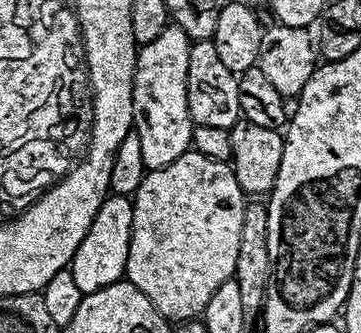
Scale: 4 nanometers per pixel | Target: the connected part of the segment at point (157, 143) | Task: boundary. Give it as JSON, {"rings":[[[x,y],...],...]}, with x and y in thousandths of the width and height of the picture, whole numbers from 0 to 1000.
{"rings":[[[460,78],[421,132],[391,141],[371,219],[371,390],[388,408],[407,514],[476,492],[532,438],[521,324],[521,156],[532,120],[496,78]]]}

